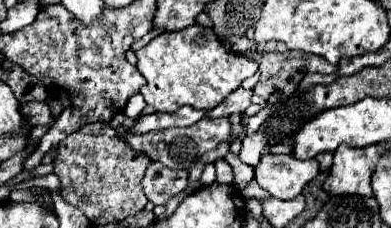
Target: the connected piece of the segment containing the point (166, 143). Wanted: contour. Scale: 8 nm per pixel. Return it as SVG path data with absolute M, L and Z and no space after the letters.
M119 113L115 115L115 119L109 123L123 141L127 141L133 149L137 151L143 151L151 157L151 161L159 161L163 163L165 167L171 167L171 169L181 169L181 167L191 167L193 161L197 161L197 157L201 157L203 153L215 149L219 143L227 141L229 135L231 135L231 123L227 117L219 117L219 119L211 119L209 115L205 115L199 123L191 125L191 127L179 127L179 129L163 129L163 131L151 131L151 133L145 133L145 135L131 135L127 129L131 125L131 119L125 115L125 113Z

